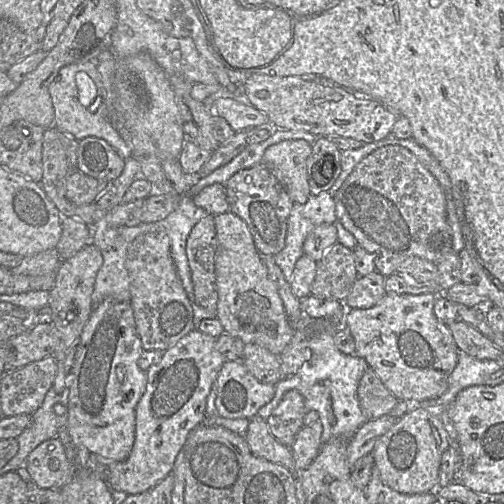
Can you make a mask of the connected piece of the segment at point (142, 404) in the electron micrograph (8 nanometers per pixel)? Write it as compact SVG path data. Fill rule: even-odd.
M199 329L190 331L163 352L159 363L146 371L147 385L135 408L135 440L129 457L125 461L114 461L86 453L85 467L100 476L118 496L140 494L157 485L172 472L189 433L203 422L207 397L225 361L216 348L216 338Z

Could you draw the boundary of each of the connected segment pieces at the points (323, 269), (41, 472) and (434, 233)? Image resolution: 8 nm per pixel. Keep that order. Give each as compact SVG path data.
M336 242L316 262L316 275L311 295L327 300L344 301L350 293L358 274L353 251Z
M59 437L45 440L32 450L27 457L25 467L30 475L30 479L38 487L58 490L73 480L77 468L76 465L69 460L66 449Z
M399 145L382 146L365 156L333 196L337 221L368 252L375 270L388 277L410 256L436 263L452 251L445 196L438 181Z

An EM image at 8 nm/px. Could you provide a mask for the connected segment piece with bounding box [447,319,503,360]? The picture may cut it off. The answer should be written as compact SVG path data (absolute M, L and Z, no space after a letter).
M457 319L447 325L459 350L478 360L495 360L502 351L473 326Z

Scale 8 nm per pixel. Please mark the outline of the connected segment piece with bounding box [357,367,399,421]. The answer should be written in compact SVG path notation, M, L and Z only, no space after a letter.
M370 367L359 381L357 397L366 421L390 415L399 402Z

